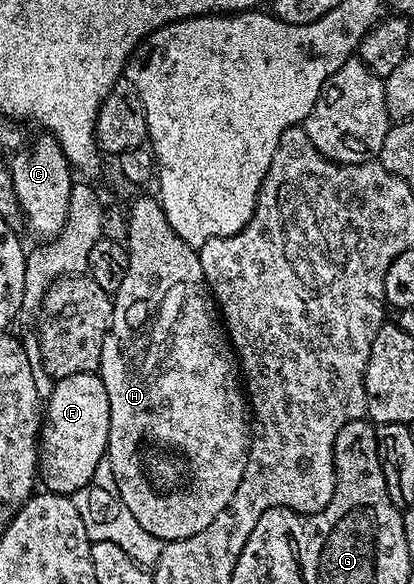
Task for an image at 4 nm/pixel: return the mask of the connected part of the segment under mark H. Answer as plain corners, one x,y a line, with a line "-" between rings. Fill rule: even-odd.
144,196
133,202
127,214
126,247
130,266
126,266
126,279
114,294
112,324
104,339
98,369
110,404
106,461
114,470
122,502
126,502
130,514
138,518
143,528
162,542
181,540
206,530
206,526
210,526
210,522
214,522
214,518
230,506
230,498
234,498
238,482
242,482
248,461
250,412
246,407
238,357
210,303
210,289
204,281
199,251
174,234
170,222
166,222
159,199
152,197
151,200
-
142,438
166,447
180,448
195,469
192,485
188,489
168,498
153,495
149,483
141,479
141,467
137,460
140,453
138,444

